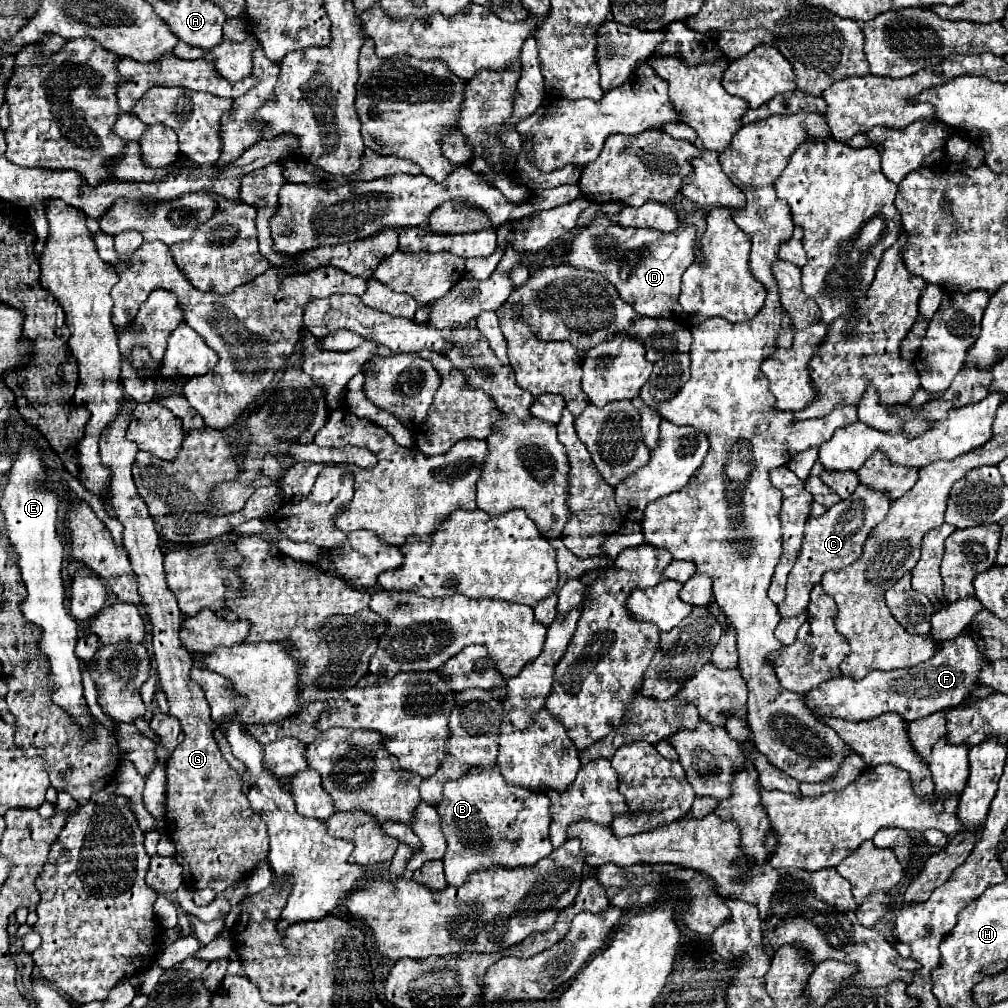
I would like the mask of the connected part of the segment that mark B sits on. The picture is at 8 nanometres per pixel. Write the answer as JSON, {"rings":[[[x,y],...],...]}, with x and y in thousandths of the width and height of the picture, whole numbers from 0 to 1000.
{"rings":[[[471,762],[455,774],[443,774],[439,792],[432,802],[438,810],[438,825],[443,833],[439,857],[441,871],[447,879],[457,879],[463,867],[477,859],[529,859],[549,843],[545,833],[545,792],[527,782],[503,778],[495,762]]]}

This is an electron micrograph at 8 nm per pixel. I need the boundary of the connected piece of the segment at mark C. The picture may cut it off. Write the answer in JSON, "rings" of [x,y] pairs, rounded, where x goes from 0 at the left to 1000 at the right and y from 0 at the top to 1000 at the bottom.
{"rings":[[[850,482],[850,486],[840,496],[834,496],[828,502],[824,502],[820,510],[813,514],[803,514],[803,518],[799,520],[793,554],[783,569],[781,593],[775,597],[775,611],[795,609],[803,599],[803,589],[807,581],[814,577],[820,565],[834,565],[854,552],[862,528],[880,512],[882,502],[884,496],[878,490],[862,486],[858,482]]]}

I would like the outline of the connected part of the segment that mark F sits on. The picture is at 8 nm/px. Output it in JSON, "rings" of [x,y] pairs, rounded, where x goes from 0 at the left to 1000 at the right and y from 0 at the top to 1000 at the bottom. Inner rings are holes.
{"rings":[[[953,629],[947,635],[934,637],[932,649],[928,649],[922,657],[916,657],[914,661],[884,665],[882,669],[866,665],[854,675],[846,675],[844,671],[832,671],[816,677],[811,685],[799,688],[799,698],[803,704],[811,706],[811,712],[826,710],[854,716],[870,712],[876,706],[890,706],[900,716],[904,716],[918,712],[926,706],[951,700],[951,696],[957,694],[969,679],[967,669],[973,667],[973,661],[977,661],[977,655],[973,653],[973,649],[969,649],[967,637],[959,629]]]}

